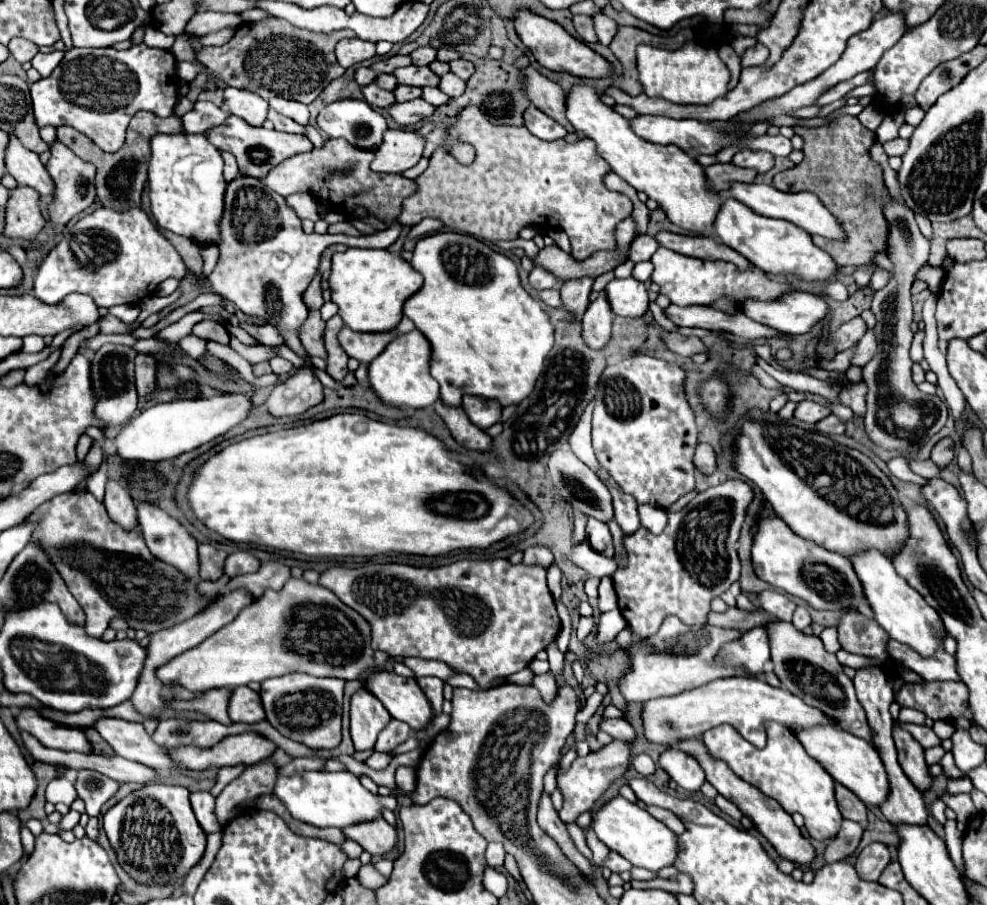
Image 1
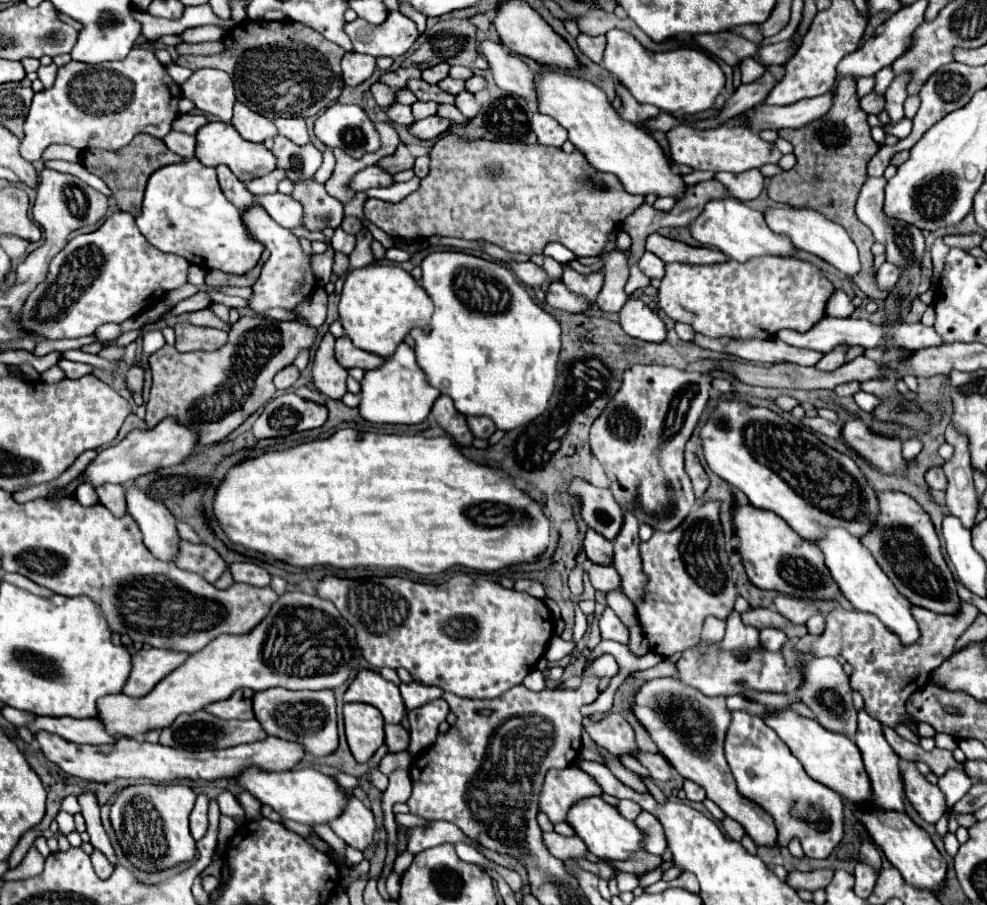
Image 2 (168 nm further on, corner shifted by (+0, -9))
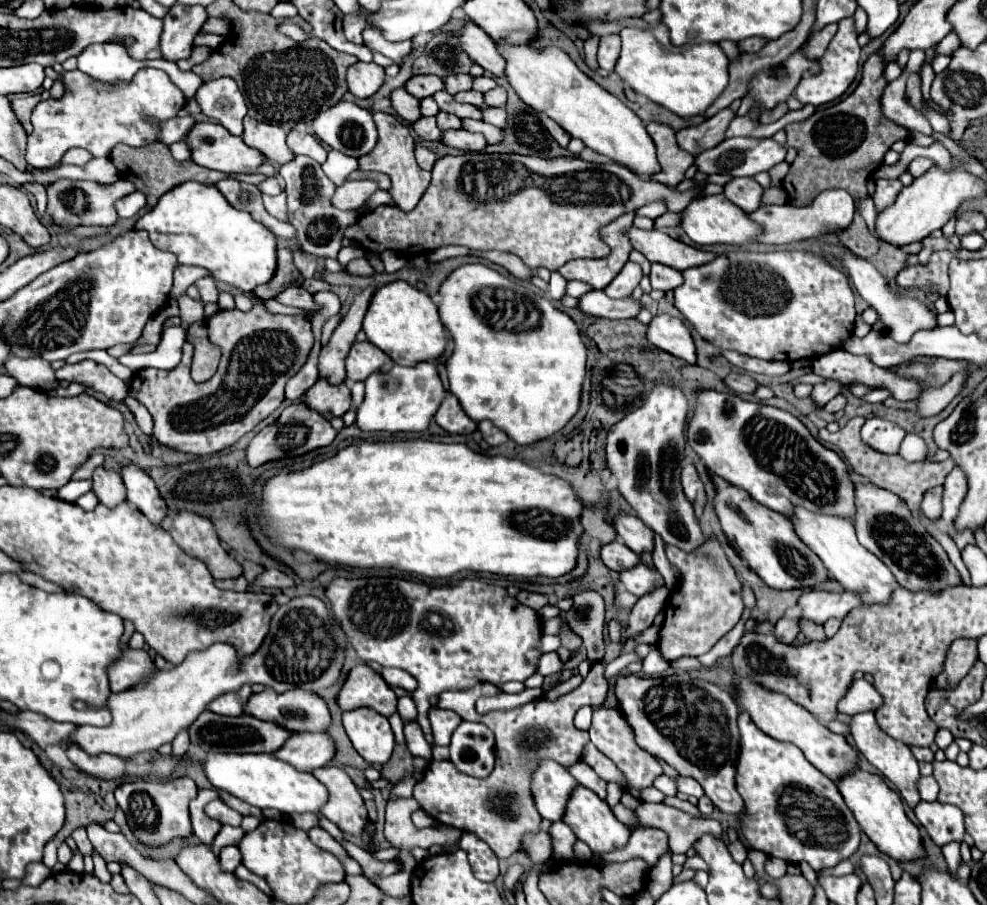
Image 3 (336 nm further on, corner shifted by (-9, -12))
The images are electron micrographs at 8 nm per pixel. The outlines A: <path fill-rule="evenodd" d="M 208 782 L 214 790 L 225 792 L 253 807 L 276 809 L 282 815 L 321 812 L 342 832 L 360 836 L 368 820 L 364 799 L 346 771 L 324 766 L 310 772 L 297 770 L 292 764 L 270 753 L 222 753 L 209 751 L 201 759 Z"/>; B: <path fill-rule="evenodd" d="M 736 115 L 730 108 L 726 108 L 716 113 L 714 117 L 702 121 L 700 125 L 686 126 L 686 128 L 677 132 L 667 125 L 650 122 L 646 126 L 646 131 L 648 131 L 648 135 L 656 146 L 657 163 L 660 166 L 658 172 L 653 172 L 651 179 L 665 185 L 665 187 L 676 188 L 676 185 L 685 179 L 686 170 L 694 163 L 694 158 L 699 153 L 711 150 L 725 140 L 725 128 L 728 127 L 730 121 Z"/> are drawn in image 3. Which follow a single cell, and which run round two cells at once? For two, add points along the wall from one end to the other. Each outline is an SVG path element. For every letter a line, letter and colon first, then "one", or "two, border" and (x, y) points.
A: two, border (311, 772), (324, 785), (326, 790), (327, 798), (319, 808), (320, 811)
B: two, border (675, 132), (676, 144), (693, 158)

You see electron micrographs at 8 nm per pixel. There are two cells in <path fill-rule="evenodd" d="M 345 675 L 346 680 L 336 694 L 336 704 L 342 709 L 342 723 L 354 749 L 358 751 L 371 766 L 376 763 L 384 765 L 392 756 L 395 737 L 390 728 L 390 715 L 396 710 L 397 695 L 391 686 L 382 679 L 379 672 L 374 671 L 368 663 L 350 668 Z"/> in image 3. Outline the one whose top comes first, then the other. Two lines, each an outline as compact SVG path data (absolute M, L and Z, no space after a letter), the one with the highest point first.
M368 663L356 664L347 672L346 680L336 694L336 704L342 711L369 707L386 718L397 711L397 695Z
M359 707L358 709L352 709L350 711L343 711L342 723L346 730L348 738L352 741L354 749L358 751L365 761L371 766L376 763L384 765L392 756L392 751L395 746L395 737L392 729L390 728L389 720L380 715L377 711L370 709L369 707Z

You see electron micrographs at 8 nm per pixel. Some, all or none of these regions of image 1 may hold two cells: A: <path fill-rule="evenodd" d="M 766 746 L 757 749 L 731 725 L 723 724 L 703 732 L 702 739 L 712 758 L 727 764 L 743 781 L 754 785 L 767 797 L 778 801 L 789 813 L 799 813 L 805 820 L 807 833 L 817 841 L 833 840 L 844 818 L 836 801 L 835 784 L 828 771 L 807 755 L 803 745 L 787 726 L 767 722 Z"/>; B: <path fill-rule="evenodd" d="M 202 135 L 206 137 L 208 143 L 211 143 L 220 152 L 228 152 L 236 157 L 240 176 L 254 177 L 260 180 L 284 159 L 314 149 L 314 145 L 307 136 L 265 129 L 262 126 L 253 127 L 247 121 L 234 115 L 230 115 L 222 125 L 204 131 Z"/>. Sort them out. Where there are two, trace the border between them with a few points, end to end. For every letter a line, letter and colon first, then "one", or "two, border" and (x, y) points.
A: one
B: one

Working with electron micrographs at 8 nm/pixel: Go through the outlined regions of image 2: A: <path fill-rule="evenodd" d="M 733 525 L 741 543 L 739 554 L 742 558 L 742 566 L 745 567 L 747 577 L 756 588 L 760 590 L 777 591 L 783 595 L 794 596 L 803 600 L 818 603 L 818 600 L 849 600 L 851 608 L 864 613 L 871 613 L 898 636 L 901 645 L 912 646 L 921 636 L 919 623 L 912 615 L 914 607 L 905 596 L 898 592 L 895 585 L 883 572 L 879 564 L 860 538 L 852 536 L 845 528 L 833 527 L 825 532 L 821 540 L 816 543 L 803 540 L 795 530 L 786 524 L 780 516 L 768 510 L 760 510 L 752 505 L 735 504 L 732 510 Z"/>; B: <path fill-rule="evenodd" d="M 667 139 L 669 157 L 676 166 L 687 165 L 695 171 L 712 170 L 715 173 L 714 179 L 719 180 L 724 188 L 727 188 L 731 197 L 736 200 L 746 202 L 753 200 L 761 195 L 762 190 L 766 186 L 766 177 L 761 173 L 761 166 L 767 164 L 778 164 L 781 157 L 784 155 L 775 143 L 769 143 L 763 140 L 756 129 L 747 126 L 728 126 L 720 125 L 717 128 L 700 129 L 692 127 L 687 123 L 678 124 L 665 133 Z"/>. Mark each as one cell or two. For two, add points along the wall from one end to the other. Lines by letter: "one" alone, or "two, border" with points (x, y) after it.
A: two, border (816, 543), (815, 545), (822, 553), (826, 568), (843, 599)
B: two, border (758, 169), (752, 167), (749, 170), (738, 173), (723, 170), (715, 173)

